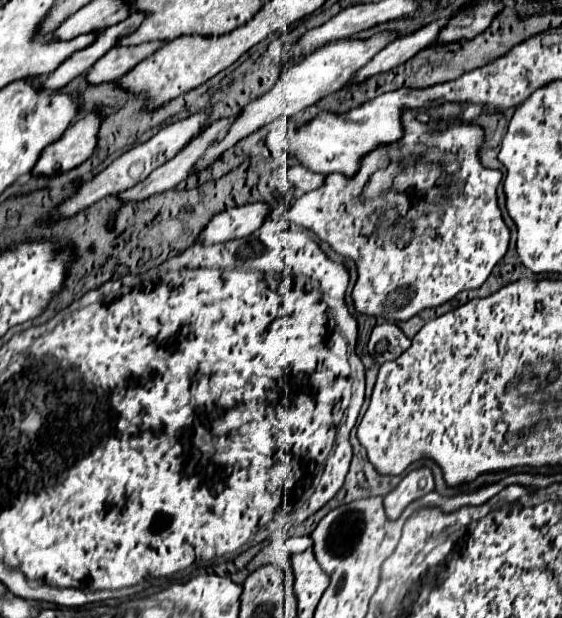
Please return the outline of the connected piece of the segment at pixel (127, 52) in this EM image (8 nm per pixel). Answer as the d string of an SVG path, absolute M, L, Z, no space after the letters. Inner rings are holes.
M144 42L140 46L114 46L110 52L106 52L88 72L88 82L112 82L128 74L134 66L138 66L148 54L160 50L166 42Z

